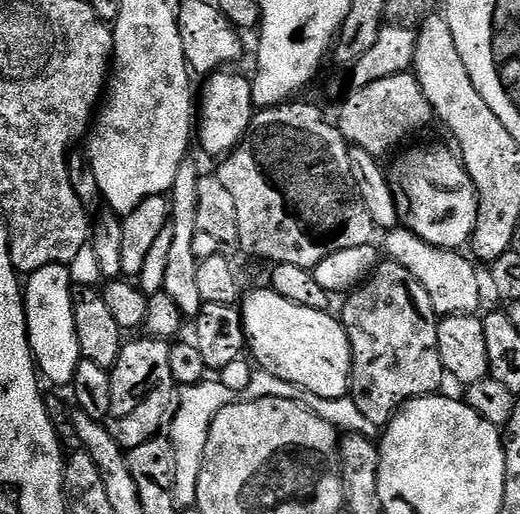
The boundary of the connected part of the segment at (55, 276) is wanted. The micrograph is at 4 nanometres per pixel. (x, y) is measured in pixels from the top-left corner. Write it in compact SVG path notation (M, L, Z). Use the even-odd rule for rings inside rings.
M48 265L28 274L23 285L25 322L29 332L29 346L40 376L53 385L72 386L75 371L82 361L79 335L75 331L73 277L69 265Z

